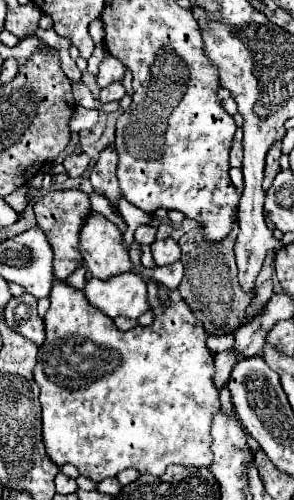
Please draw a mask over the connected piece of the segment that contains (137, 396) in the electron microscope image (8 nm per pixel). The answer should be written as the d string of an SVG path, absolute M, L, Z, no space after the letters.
M61 280L53 282L53 290L49 294L51 306L45 314L45 342L43 346L39 346L39 354L37 354L37 366L33 368L33 380L37 382L37 386L41 388L41 420L43 420L43 442L45 442L45 450L49 454L49 458L61 468L63 464L73 464L83 476L89 476L95 482L101 482L109 476L117 476L119 472L123 472L125 468L137 468L141 474L149 472L153 476L161 476L165 472L167 466L171 464L183 464L183 466L211 466L213 460L213 452L211 452L211 418L213 414L219 410L219 392L215 390L213 384L213 356L209 352L209 348L205 346L207 340L207 332L203 328L203 324L193 316L193 312L189 310L189 306L183 302L183 298L179 296L177 290L171 290L171 298L165 306L159 304L157 298L157 284L155 280L147 280L149 286L149 300L151 300L151 310L157 314L155 322L151 326L137 326L129 332L121 332L115 328L113 320L107 318L101 310L95 310L95 306L91 306L83 294L83 290L77 290Z

